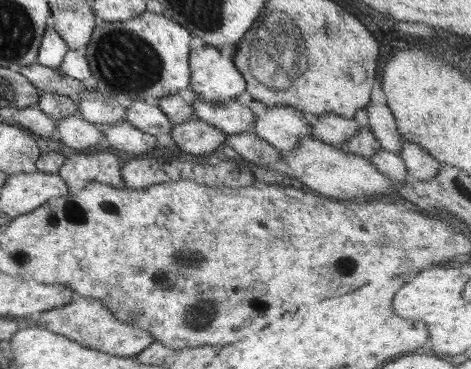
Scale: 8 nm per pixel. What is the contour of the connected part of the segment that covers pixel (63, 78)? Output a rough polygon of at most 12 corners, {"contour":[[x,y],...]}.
{"contour":[[41,64],[18,72],[43,92],[78,102],[83,82]]}

